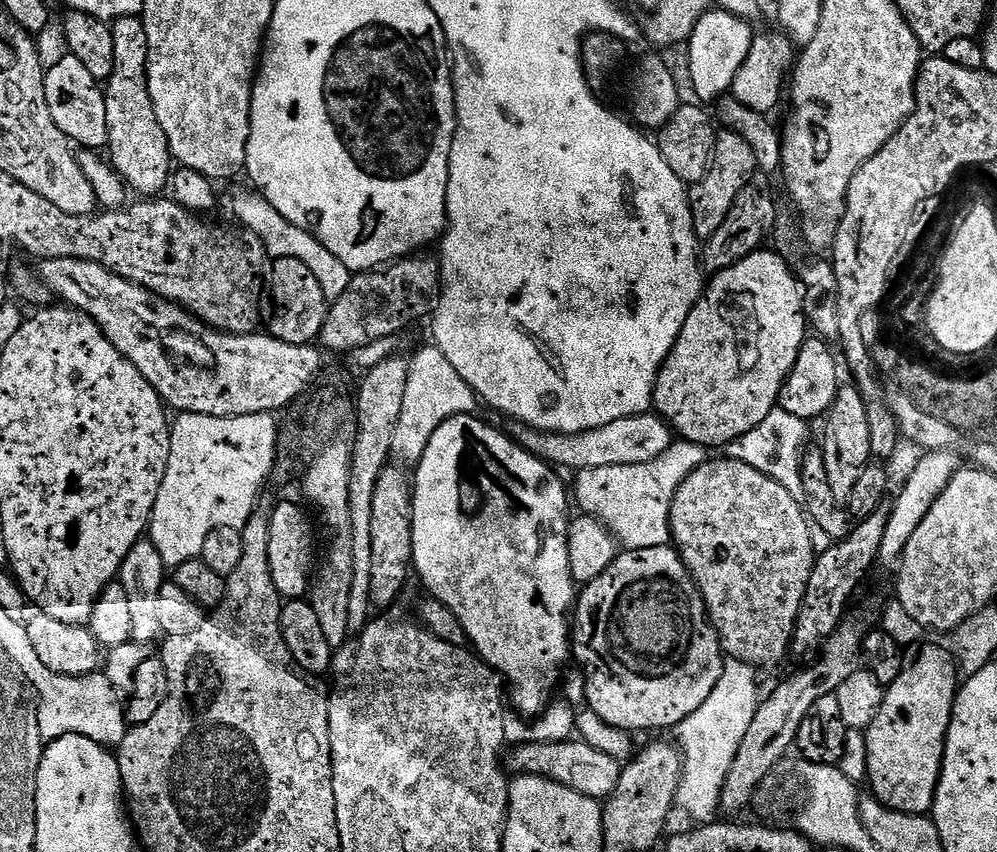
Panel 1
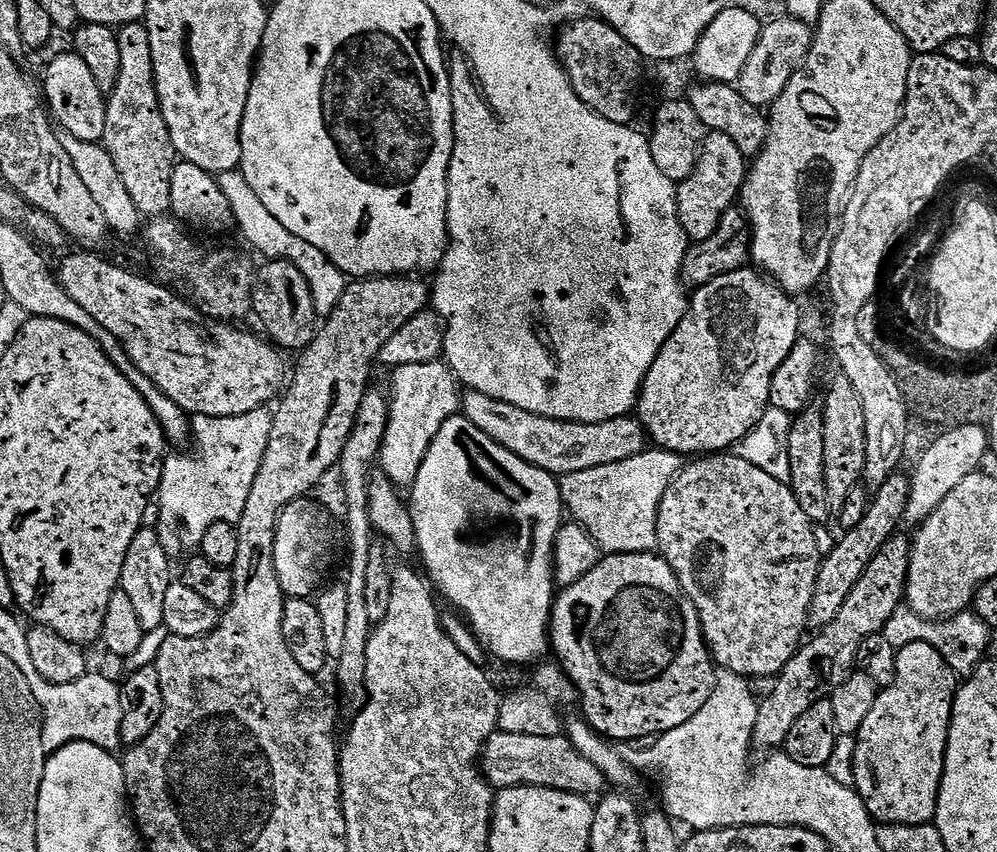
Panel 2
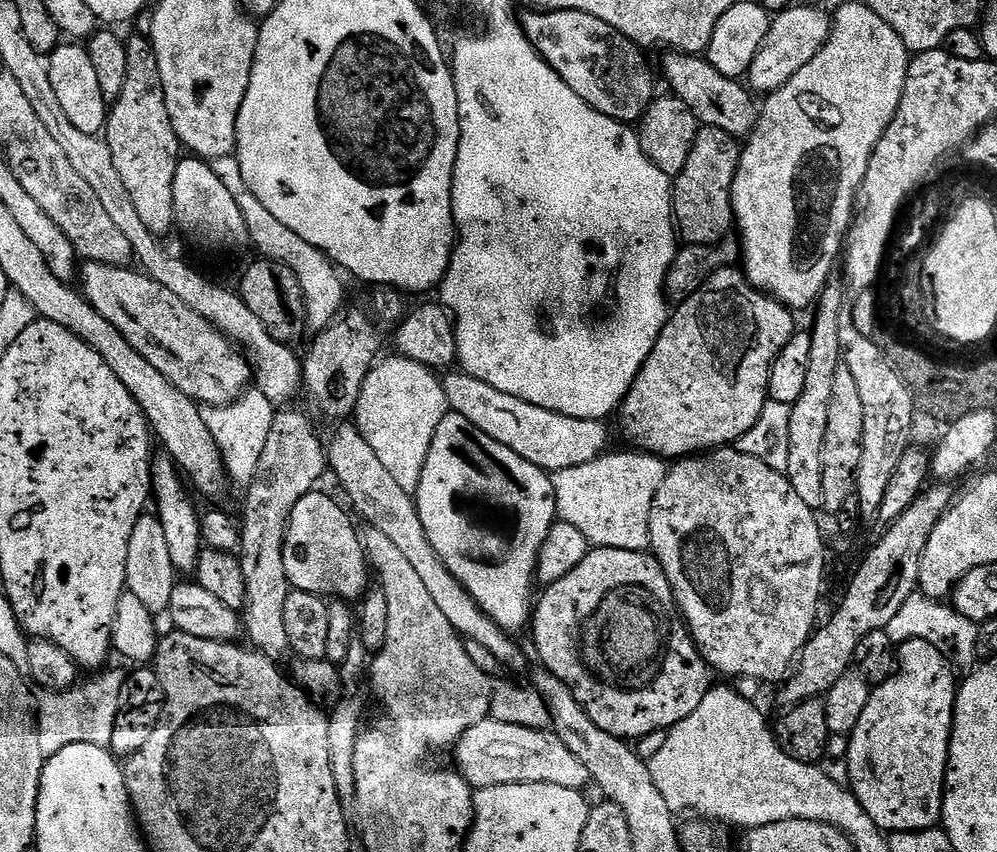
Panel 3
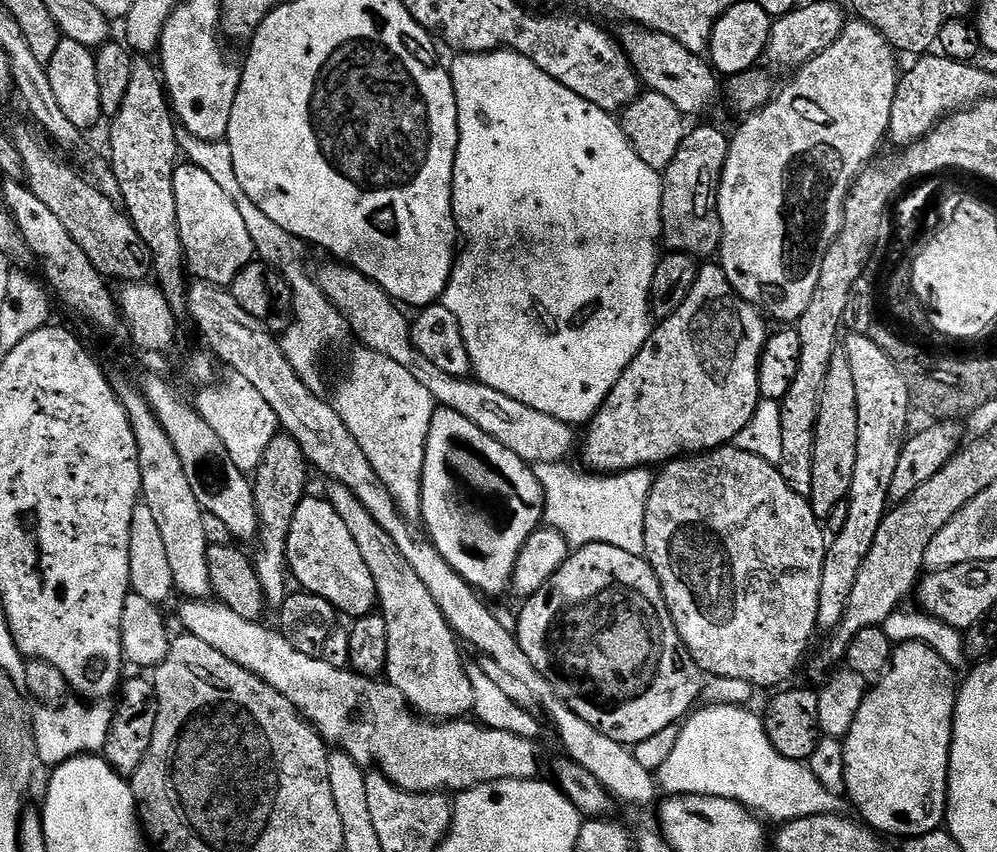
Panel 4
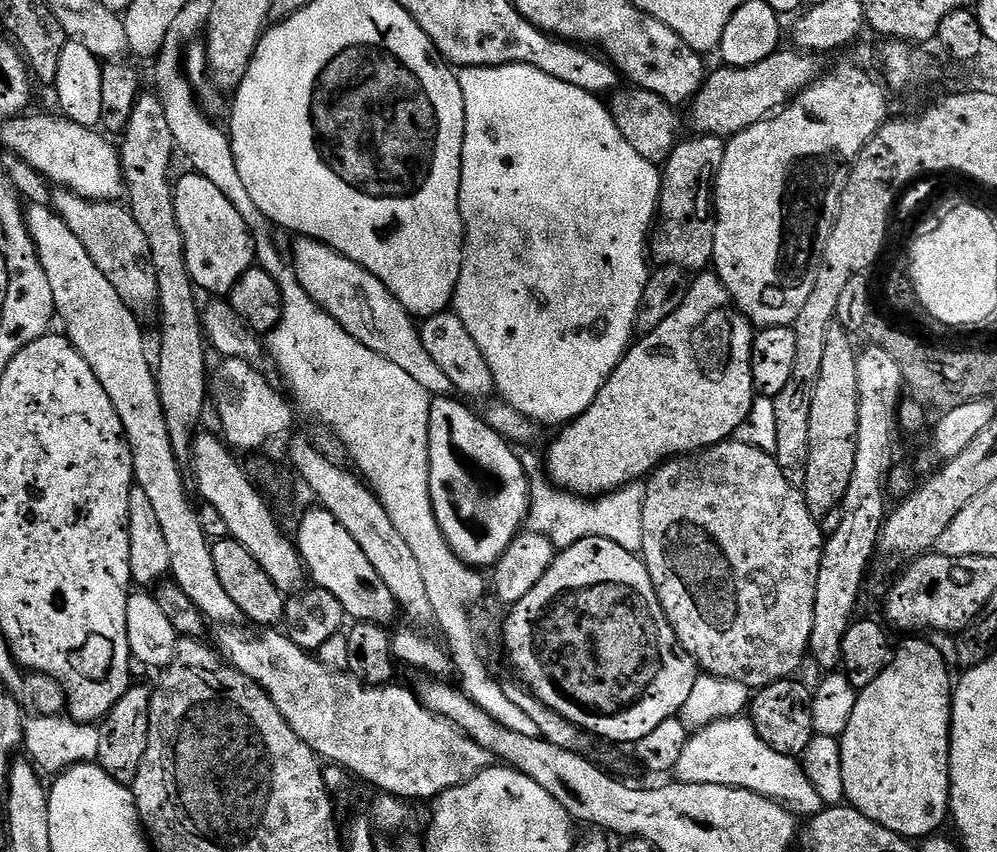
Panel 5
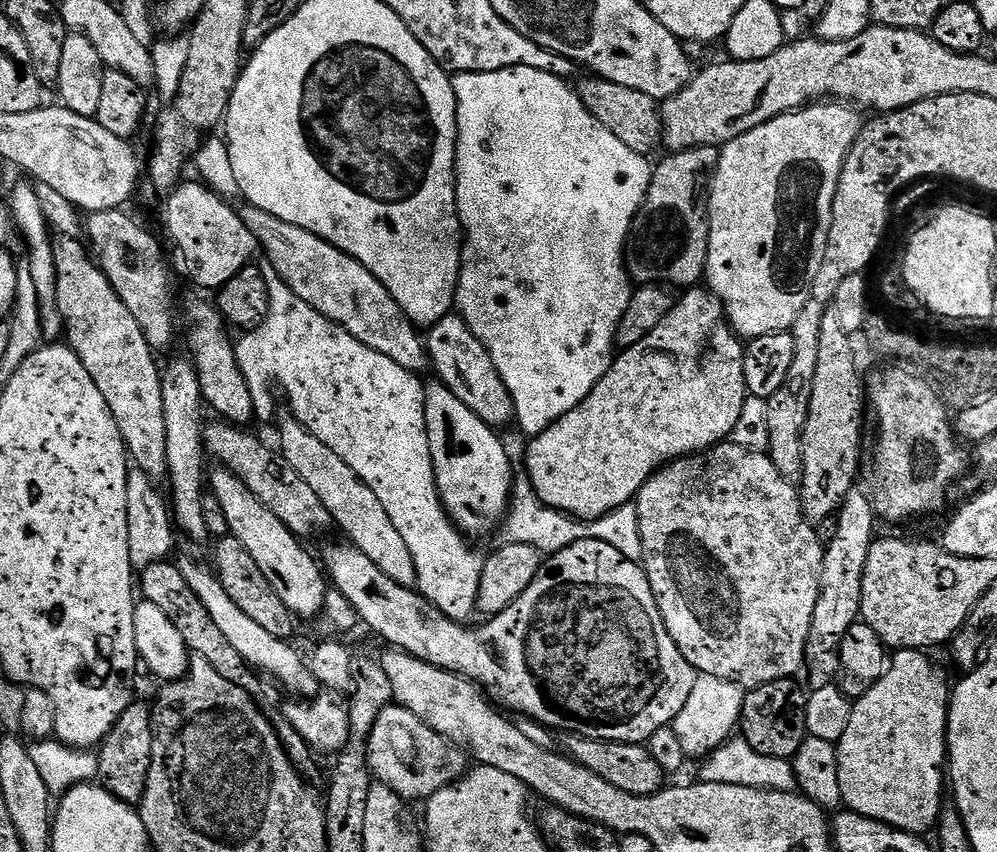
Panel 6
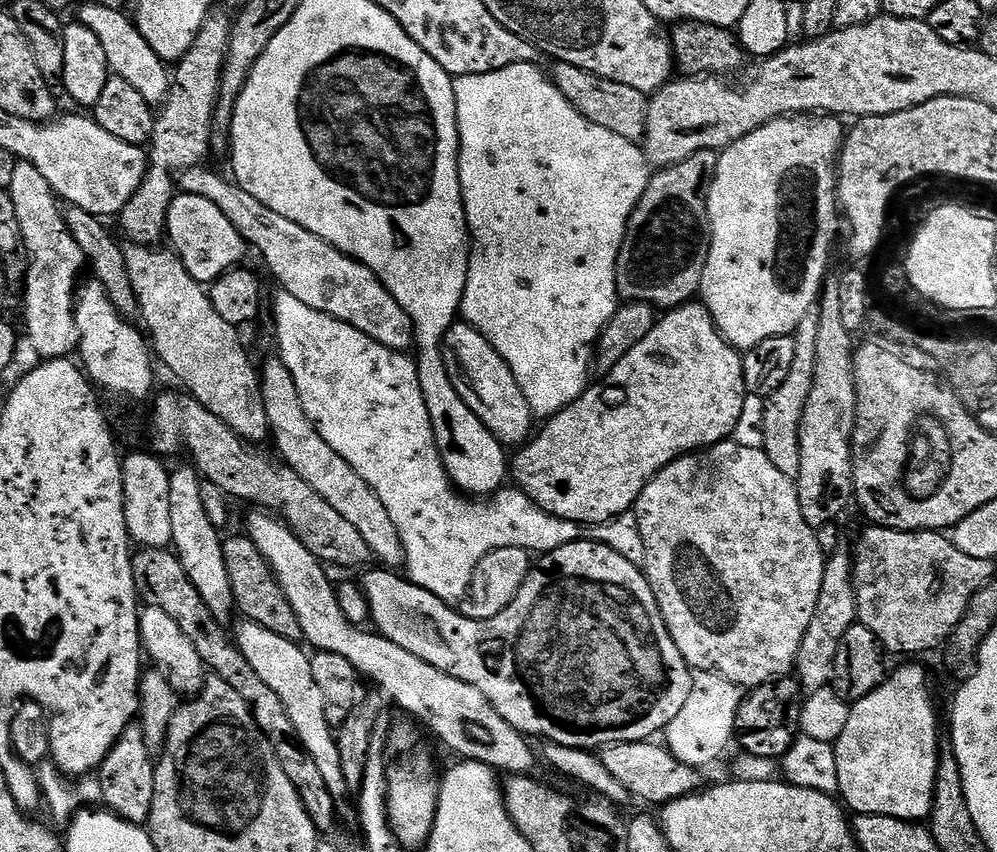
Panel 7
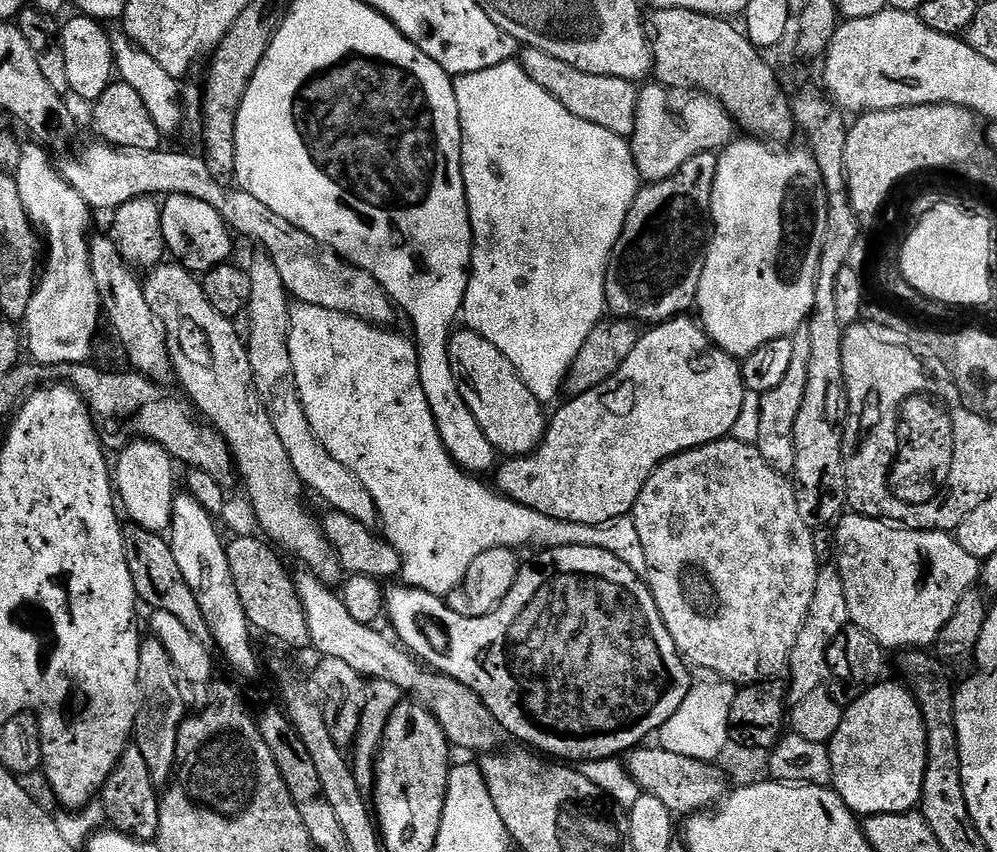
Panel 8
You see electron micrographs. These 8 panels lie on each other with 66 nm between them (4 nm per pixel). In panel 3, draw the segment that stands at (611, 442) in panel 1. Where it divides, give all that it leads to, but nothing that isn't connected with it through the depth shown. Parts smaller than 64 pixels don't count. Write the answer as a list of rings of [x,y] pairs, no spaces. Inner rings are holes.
[[[467,374],[459,375],[445,375],[442,380],[449,409],[455,415],[466,418],[470,426],[478,426],[478,430],[494,438],[494,442],[502,442],[506,450],[514,450],[518,458],[534,462],[534,466],[543,472],[551,474],[570,470],[570,466],[586,466],[586,462],[594,462],[609,451],[609,425],[605,421],[570,418],[566,414],[522,402],[522,398],[514,398],[514,394],[502,394],[502,390],[494,390],[490,382],[482,382]]]

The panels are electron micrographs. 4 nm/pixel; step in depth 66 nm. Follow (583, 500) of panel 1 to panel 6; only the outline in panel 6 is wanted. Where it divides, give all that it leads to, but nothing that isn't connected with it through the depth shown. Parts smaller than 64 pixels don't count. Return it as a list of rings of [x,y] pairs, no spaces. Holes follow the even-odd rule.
[[[527,482],[521,484],[521,488],[519,485],[518,490],[512,493],[508,514],[502,524],[503,539],[507,543],[534,546],[541,554],[551,554],[566,550],[579,540],[605,540],[628,560],[643,561],[642,534],[635,503],[623,504],[618,510],[597,520],[581,522],[575,516],[568,516],[564,512],[544,504],[544,500],[538,498],[532,484]]]

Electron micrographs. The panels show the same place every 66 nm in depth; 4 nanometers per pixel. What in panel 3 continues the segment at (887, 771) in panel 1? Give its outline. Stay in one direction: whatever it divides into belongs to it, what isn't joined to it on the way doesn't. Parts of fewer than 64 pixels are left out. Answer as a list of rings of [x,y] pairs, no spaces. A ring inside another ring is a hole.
[[[921,640],[899,645],[896,670],[892,677],[872,688],[872,697],[866,702],[866,710],[862,710],[858,726],[854,726],[848,737],[848,784],[862,810],[874,818],[881,832],[921,832],[941,823],[957,691],[958,676],[951,662],[934,646],[930,646],[930,642]]]

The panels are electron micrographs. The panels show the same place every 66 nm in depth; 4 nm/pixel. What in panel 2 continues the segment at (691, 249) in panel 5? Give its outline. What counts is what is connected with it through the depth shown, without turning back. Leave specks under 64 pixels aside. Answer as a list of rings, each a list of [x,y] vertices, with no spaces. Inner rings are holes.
[[[708,132],[705,135],[704,149],[700,152],[698,166],[694,174],[690,174],[690,178],[679,181],[676,195],[680,221],[689,241],[705,240],[715,234],[722,218],[733,208],[743,193],[749,167],[749,157],[744,156],[738,142],[734,142],[730,134]]]

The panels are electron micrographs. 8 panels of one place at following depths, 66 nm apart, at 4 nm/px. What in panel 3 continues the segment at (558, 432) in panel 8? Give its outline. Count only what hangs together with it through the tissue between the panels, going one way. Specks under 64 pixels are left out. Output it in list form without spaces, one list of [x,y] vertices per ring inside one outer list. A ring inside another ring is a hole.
[[[732,266],[718,269],[705,284],[700,285],[700,289],[693,296],[686,298],[683,304],[669,315],[668,325],[662,330],[658,342],[654,342],[654,350],[650,350],[642,370],[634,378],[623,404],[620,405],[618,409],[620,428],[624,431],[625,438],[632,443],[629,445],[633,449],[647,452],[649,456],[659,456],[665,461],[675,462],[681,458],[711,452],[717,448],[732,446],[739,442],[742,434],[746,434],[746,430],[750,430],[754,426],[754,422],[758,422],[764,405],[769,401],[768,375],[772,369],[774,358],[782,350],[782,346],[786,346],[786,342],[790,342],[792,335],[798,331],[798,324],[792,316],[795,316],[793,309],[787,308],[772,296],[765,296],[763,292],[757,290],[748,281],[748,277],[744,275],[743,271]]]

